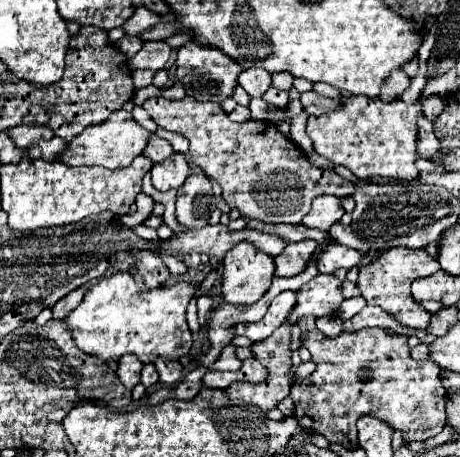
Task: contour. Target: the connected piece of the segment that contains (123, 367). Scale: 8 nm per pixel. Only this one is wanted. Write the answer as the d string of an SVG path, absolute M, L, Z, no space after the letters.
M122 355L118 359L118 377L126 385L126 389L134 389L134 385L140 381L140 371L142 363L134 355Z

